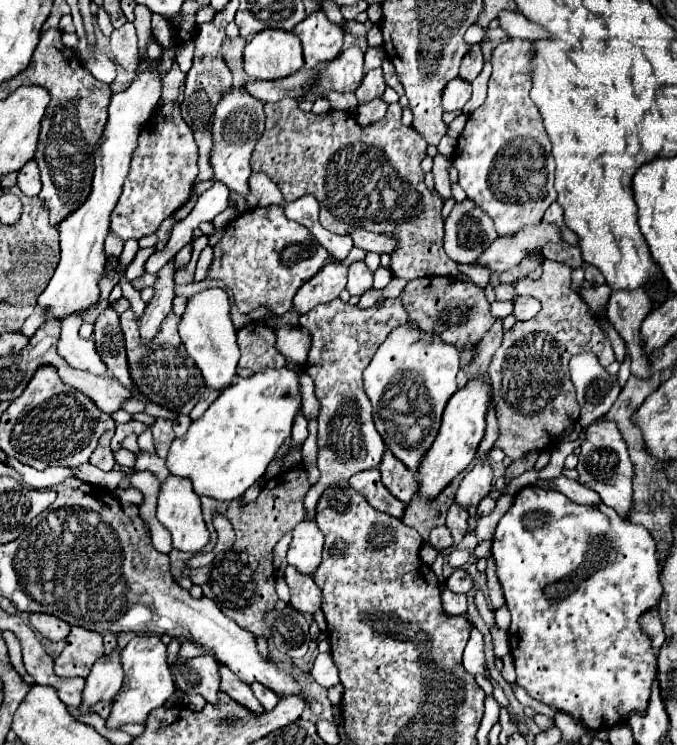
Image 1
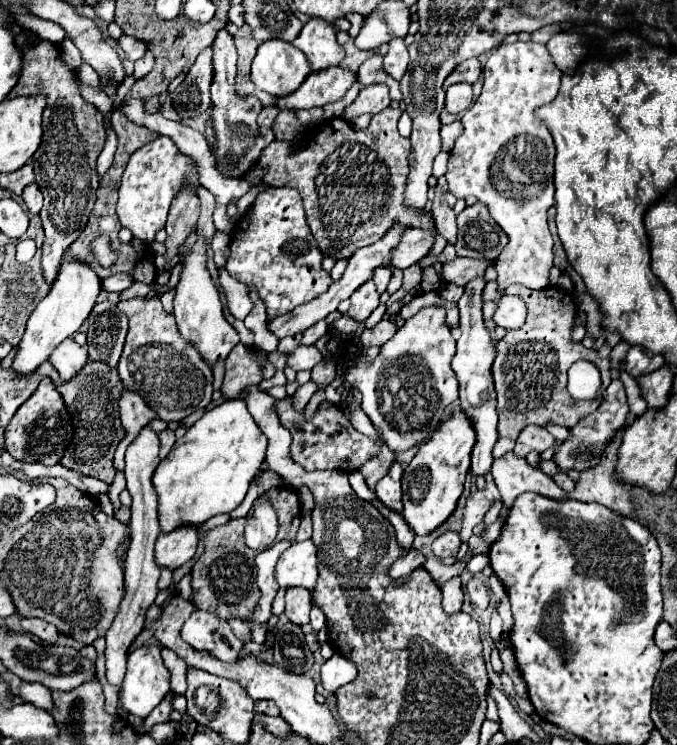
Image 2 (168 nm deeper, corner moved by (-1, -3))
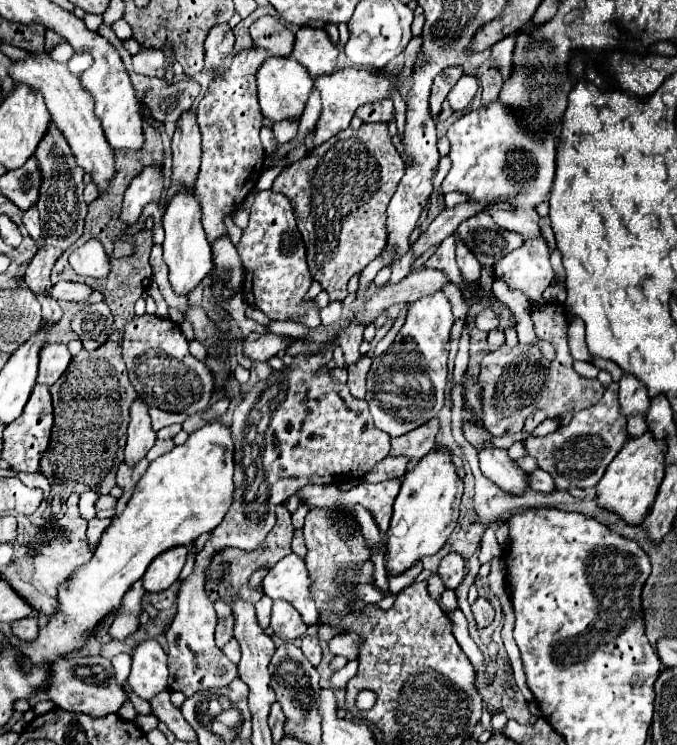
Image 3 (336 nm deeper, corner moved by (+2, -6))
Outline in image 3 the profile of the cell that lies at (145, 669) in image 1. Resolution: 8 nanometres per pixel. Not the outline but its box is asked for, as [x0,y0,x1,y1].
[128,639,168,701]

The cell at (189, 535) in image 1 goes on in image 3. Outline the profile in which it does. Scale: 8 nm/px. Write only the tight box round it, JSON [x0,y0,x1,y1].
[142,547,188,593]

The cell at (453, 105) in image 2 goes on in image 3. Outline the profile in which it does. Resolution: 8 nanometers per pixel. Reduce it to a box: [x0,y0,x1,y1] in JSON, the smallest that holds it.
[448,75,478,111]

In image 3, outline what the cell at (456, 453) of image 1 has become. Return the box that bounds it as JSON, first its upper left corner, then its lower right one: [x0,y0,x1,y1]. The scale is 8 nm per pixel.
[386,447,464,573]

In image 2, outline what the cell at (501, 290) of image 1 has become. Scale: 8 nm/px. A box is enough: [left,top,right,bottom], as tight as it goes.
[445,40,561,290]

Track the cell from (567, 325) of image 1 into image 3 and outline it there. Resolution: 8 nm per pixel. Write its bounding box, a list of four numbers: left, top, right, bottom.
[480,303,604,435]

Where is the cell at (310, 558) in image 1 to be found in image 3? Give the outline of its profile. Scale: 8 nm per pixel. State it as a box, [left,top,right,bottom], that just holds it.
[262,553,318,625]

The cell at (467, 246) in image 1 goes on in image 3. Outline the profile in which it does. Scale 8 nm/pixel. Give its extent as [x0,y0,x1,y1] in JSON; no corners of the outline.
[458,211,522,265]

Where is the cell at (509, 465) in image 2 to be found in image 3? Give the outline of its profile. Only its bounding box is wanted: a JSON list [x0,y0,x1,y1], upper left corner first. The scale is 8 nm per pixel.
[478,449,530,495]

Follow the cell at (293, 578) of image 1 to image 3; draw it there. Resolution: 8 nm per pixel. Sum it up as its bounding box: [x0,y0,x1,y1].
[270,599,308,641]

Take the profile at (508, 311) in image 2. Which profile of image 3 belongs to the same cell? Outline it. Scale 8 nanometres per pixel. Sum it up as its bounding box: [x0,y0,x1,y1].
[476,309,500,331]

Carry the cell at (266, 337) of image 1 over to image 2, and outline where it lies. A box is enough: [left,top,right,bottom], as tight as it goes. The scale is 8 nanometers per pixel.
[221,344,263,400]

